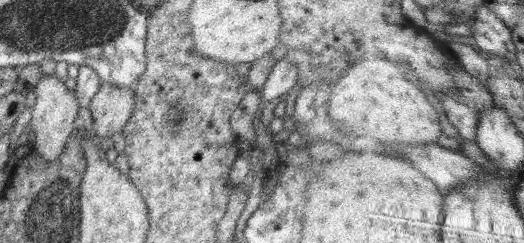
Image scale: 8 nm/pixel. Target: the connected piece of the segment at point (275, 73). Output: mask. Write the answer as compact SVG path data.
M284 58L274 63L265 85L261 88L261 98L270 102L274 98L283 98L287 93L293 93L292 87L298 80L297 66Z

